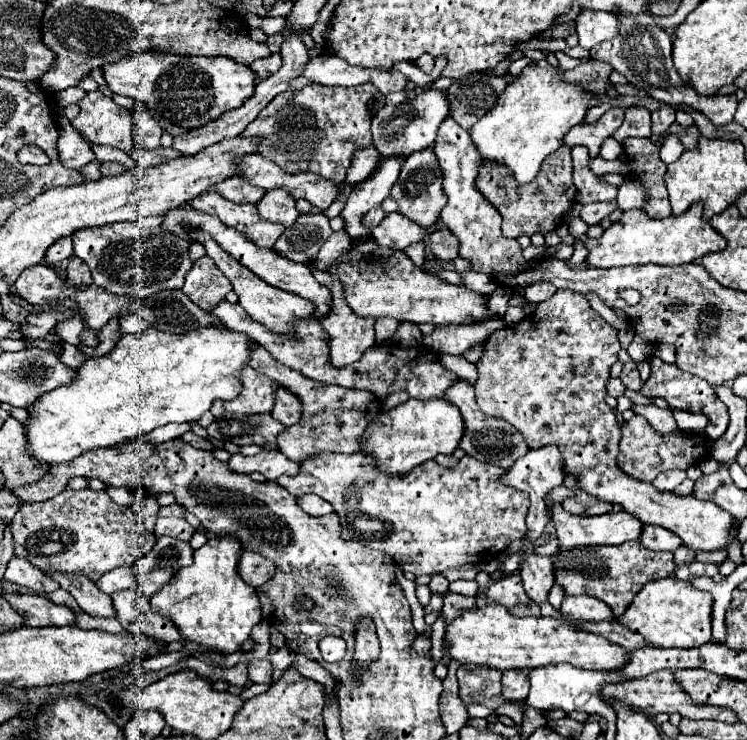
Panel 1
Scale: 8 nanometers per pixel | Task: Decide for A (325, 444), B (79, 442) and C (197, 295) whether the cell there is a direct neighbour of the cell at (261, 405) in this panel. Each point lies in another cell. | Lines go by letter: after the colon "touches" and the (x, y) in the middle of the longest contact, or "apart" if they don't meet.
A: touches (261, 373)
B: touches (240, 383)
C: apart

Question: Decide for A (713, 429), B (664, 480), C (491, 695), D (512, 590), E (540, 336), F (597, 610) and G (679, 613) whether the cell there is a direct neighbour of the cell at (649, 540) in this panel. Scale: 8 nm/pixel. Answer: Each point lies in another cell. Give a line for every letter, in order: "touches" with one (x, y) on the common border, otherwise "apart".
A: apart
B: apart
C: apart
D: apart
E: touches (666, 528)
F: apart
G: apart

